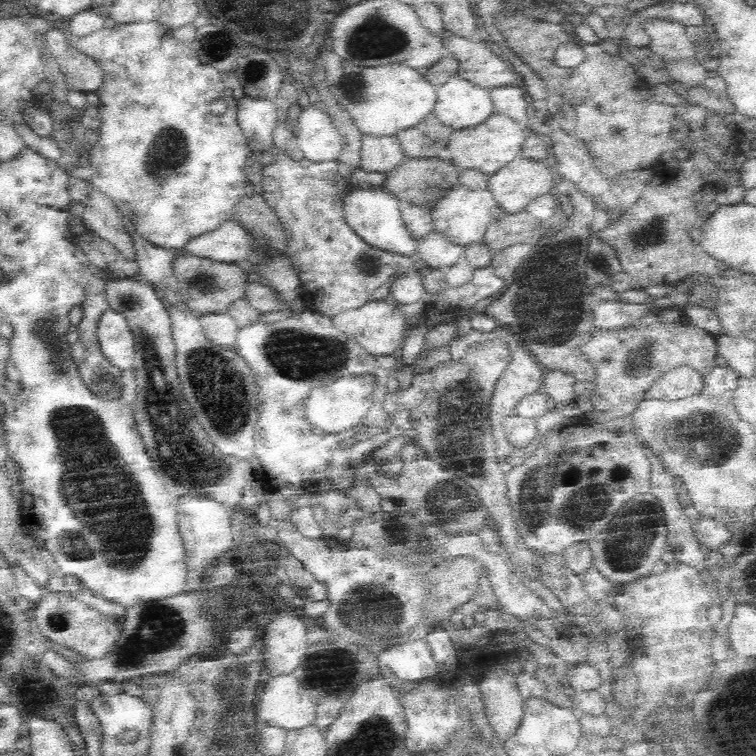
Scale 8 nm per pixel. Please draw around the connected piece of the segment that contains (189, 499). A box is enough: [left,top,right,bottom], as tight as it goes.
[178,494,233,592]

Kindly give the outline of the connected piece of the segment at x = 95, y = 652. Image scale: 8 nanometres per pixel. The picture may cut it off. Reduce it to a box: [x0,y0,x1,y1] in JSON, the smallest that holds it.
[35,591,120,660]

